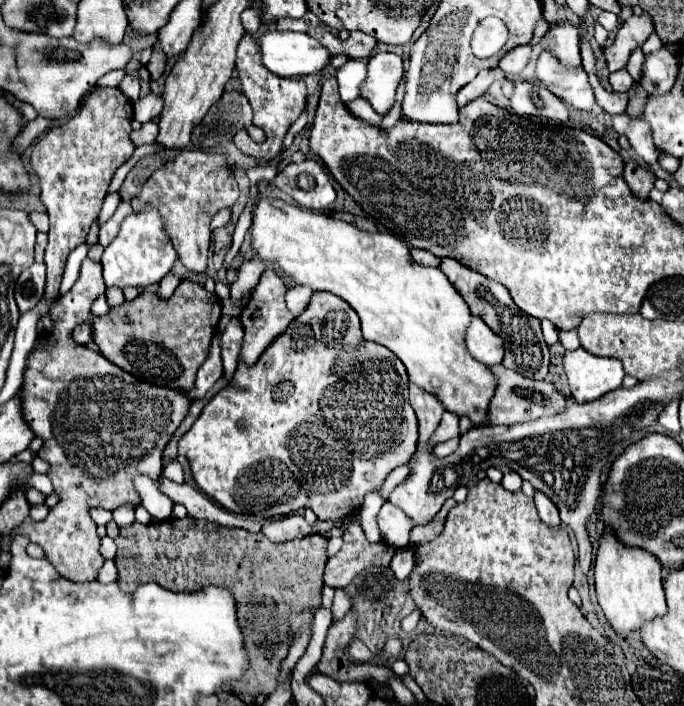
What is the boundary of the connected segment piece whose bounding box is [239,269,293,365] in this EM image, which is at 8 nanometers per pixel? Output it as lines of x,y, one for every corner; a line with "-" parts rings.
265,269
263,275
261,275
259,285
251,293
251,299
249,299
247,307
239,315
239,319
245,327
245,339
243,339
239,359
245,361
247,365
255,363
259,359
259,355
265,351
267,343
271,343
271,339
275,339
275,335
283,333
287,329
287,325
293,321
291,311
285,307
285,293
287,293
287,285
283,283
283,279
279,279
279,275
275,275
275,271

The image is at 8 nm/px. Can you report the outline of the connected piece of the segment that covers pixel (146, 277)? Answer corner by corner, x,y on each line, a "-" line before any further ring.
145,205
139,213
131,213
123,219
119,235
105,247
105,253
101,257
101,267
103,267
103,277
107,287
121,287
125,289
127,285
133,287
147,287
153,283
159,283
173,267
173,263
179,259
179,253
175,251
171,237
167,233
165,221
157,207

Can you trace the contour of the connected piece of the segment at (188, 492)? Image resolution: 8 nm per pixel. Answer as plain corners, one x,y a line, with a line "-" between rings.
162,477
157,487
162,493
169,495
173,499
173,503
185,505
187,513
195,519
207,519
207,521
215,521
223,527
239,527
239,529
247,529
247,531
255,531
255,533
259,533
259,523
263,523
261,517
237,515
227,509
219,509
219,505
215,501
211,501
203,491
199,491
187,483
183,483
183,487
181,487
179,483
173,483

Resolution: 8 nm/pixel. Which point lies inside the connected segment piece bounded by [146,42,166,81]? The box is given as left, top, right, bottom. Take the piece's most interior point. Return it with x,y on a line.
156,66

